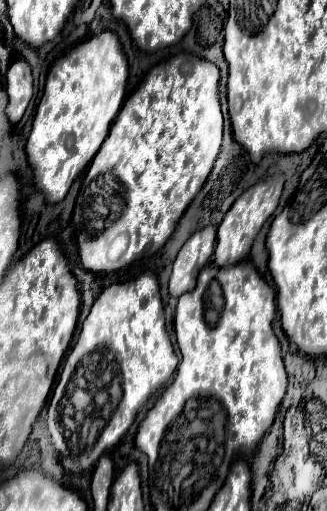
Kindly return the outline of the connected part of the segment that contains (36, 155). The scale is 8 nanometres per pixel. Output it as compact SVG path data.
M102 31L100 35L80 43L48 71L44 95L38 103L26 143L34 187L44 193L48 203L60 203L74 179L98 153L124 103L127 81L127 58L122 53L118 37L110 31Z

